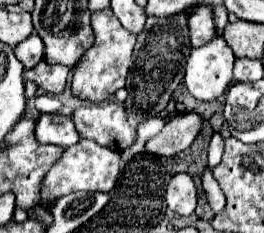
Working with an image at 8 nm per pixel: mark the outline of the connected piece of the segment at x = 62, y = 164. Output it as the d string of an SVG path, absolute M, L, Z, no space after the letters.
M80 138L78 144L64 148L60 160L50 168L50 172L44 176L42 188L40 188L40 206L48 208L50 202L58 200L64 194L86 190L86 192L110 192L116 186L116 178L120 174L120 154L96 144L94 140Z

